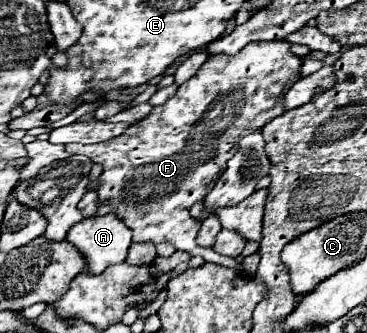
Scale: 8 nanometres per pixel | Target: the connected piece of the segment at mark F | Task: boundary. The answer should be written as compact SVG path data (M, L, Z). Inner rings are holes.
M287 40L251 42L235 56L211 56L193 78L177 88L173 98L169 98L161 106L155 106L147 118L131 124L121 136L97 144L67 144L65 150L69 154L85 154L95 164L103 166L103 174L99 176L97 186L97 214L115 214L127 228L131 228L133 242L169 242L177 250L189 252L191 256L201 256L206 262L242 272L242 264L237 263L234 258L220 255L213 248L197 246L195 239L201 222L193 218L189 211L195 202L201 202L213 190L211 184L215 186L215 182L225 172L225 164L235 154L241 134L245 136L251 130L259 130L261 126L283 114L283 94L301 78L299 68L301 58L289 50Z

